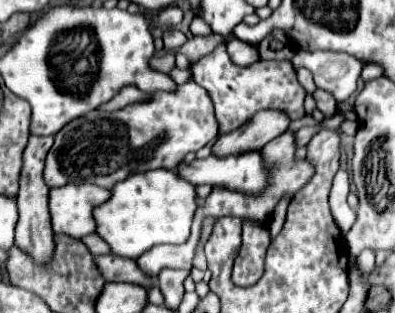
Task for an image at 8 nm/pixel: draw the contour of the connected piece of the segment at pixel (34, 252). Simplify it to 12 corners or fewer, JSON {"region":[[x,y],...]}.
{"region":[[32,135],[20,175],[16,245],[38,263],[54,249],[44,159]]}

